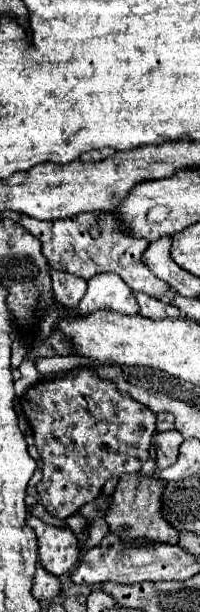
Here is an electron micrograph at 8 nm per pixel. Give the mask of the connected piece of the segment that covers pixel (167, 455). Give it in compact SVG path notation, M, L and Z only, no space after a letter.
M167 430L163 434L159 432L153 438L153 446L157 452L157 468L169 468L171 464L175 464L181 442L183 442L183 436L179 436L177 430Z

